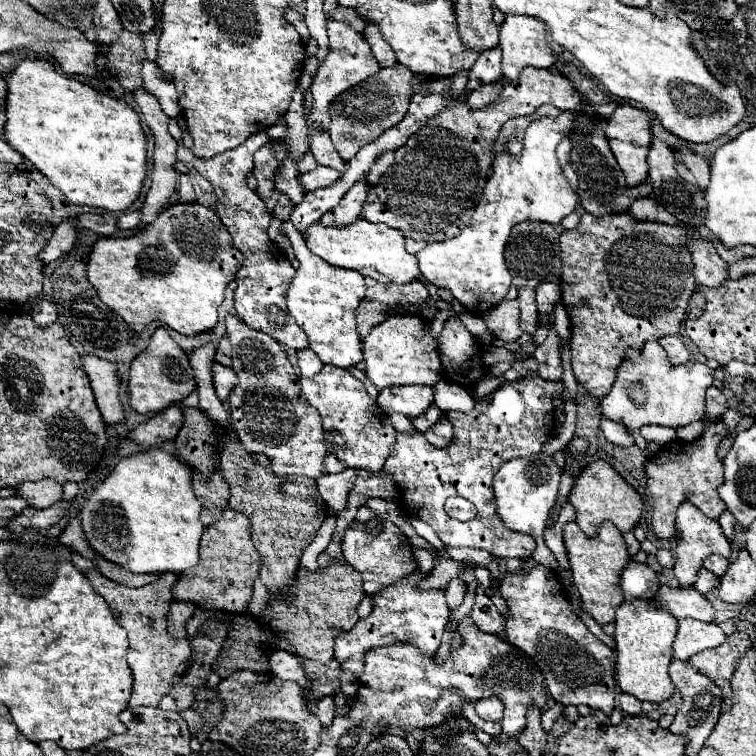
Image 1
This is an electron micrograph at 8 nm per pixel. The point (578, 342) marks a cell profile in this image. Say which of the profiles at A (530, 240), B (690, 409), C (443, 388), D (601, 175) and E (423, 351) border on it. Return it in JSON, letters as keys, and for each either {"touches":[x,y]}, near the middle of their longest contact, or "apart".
{"A":{"touches":[559,255]},"B":{"touches":[622,361]},"C":"apart","D":{"touches":[605,214]},"E":"apart"}

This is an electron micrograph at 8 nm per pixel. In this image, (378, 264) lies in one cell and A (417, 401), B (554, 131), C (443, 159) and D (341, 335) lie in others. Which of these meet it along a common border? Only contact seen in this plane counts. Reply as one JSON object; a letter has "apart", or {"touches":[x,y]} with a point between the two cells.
{"A":"apart","B":{"touches":[418,266]},"C":{"touches":[392,228]},"D":{"touches":[330,263]}}

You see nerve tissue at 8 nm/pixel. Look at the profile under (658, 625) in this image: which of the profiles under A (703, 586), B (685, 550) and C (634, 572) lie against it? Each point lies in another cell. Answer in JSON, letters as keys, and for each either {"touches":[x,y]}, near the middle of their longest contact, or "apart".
{"A":"apart","B":"apart","C":{"touches":[638,599]}}

